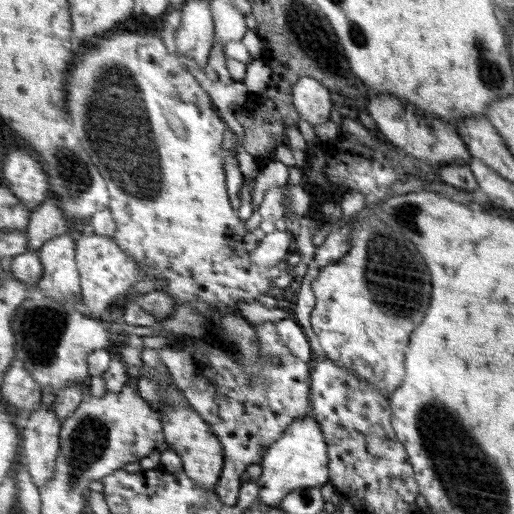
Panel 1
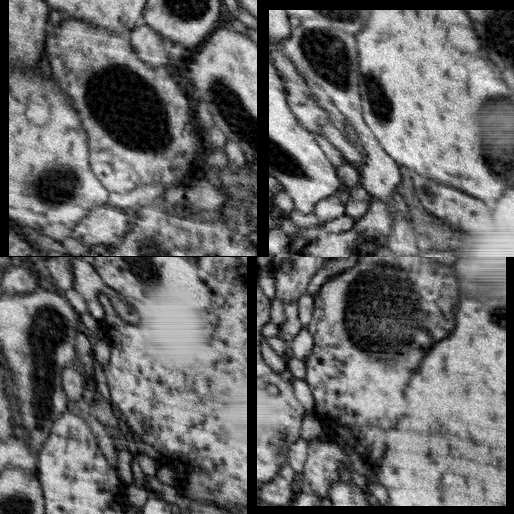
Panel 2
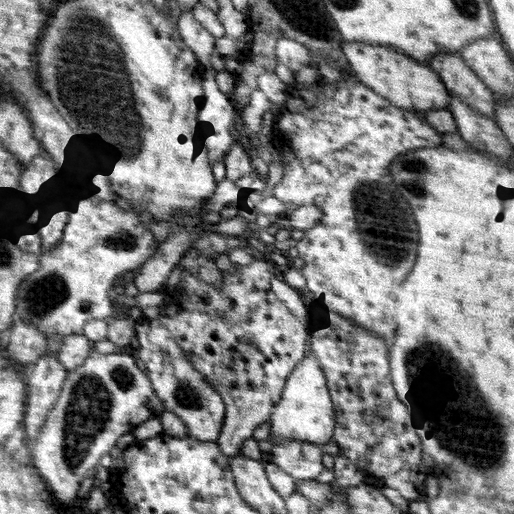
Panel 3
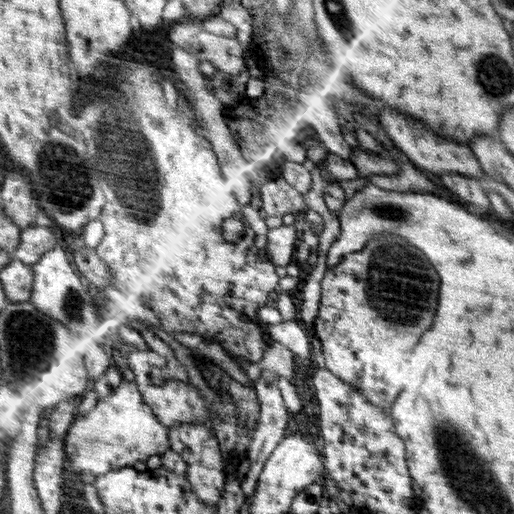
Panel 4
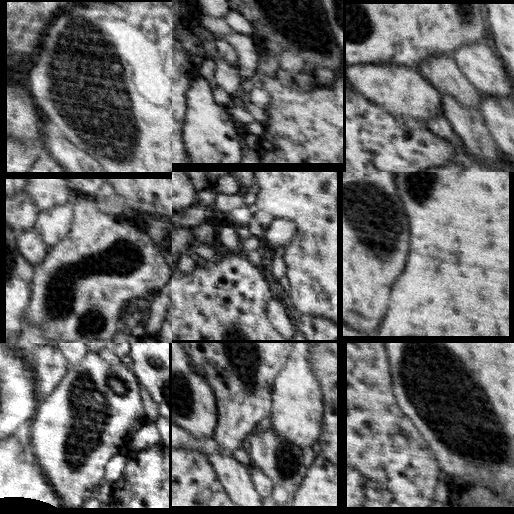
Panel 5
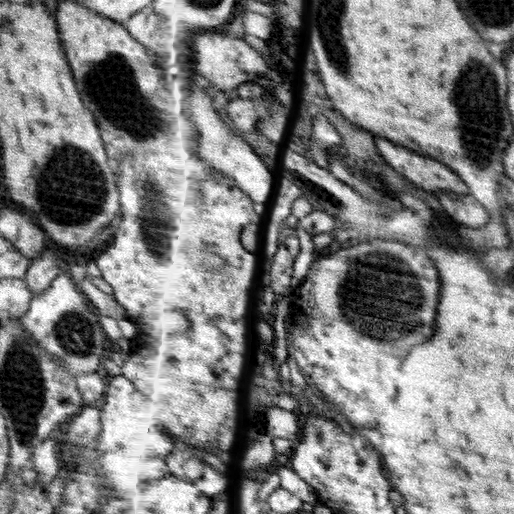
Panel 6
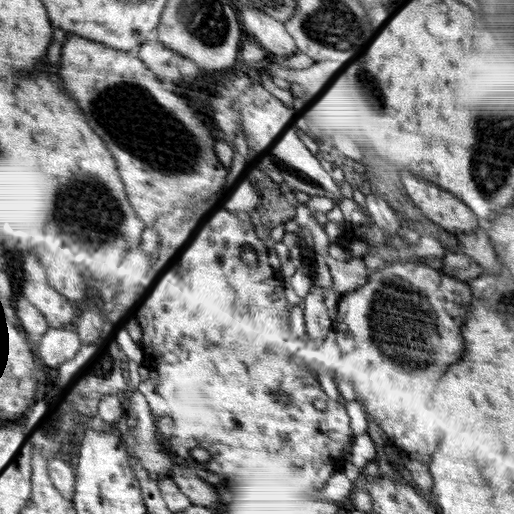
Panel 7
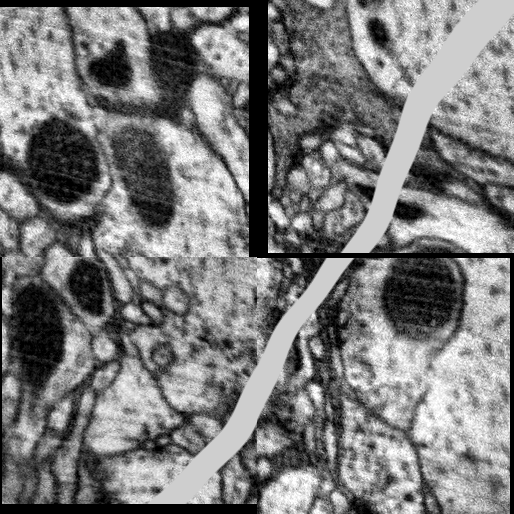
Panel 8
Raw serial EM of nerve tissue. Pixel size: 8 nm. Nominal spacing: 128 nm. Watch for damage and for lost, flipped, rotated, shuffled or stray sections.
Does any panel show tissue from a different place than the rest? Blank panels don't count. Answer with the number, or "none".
none

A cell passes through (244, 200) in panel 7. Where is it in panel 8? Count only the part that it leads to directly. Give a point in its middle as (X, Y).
(208, 99)

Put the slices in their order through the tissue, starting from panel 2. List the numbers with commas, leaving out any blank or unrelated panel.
2, 7, 6, 8, 4, 1, 3, 5

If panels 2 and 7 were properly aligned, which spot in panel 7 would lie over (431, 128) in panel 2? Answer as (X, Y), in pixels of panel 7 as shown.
(425, 133)

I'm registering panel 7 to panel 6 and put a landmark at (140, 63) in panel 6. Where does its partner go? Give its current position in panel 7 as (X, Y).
(155, 81)

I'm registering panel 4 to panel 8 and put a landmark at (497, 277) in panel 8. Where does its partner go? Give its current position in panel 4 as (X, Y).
(476, 278)

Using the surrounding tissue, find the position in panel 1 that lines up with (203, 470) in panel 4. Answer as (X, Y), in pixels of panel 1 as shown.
(200, 474)

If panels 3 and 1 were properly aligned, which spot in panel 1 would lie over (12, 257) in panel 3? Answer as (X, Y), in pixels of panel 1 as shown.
(21, 282)

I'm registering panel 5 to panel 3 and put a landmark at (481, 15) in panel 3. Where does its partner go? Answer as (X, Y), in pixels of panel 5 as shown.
(481, 31)

